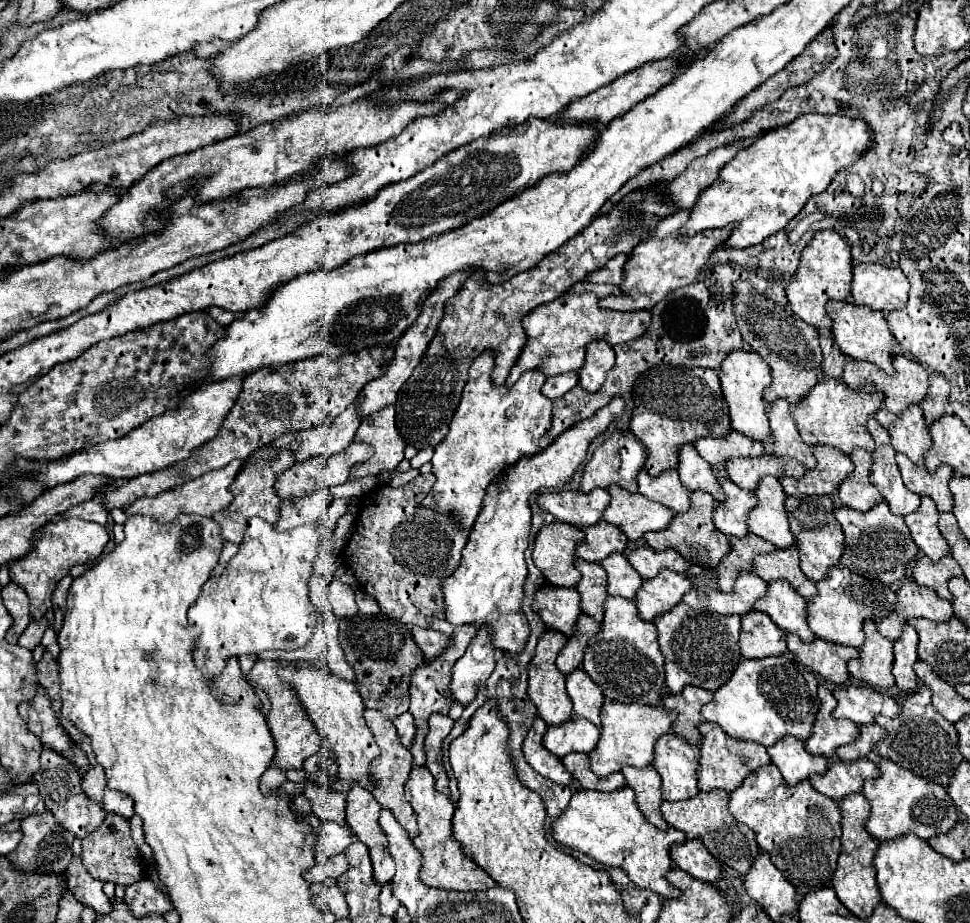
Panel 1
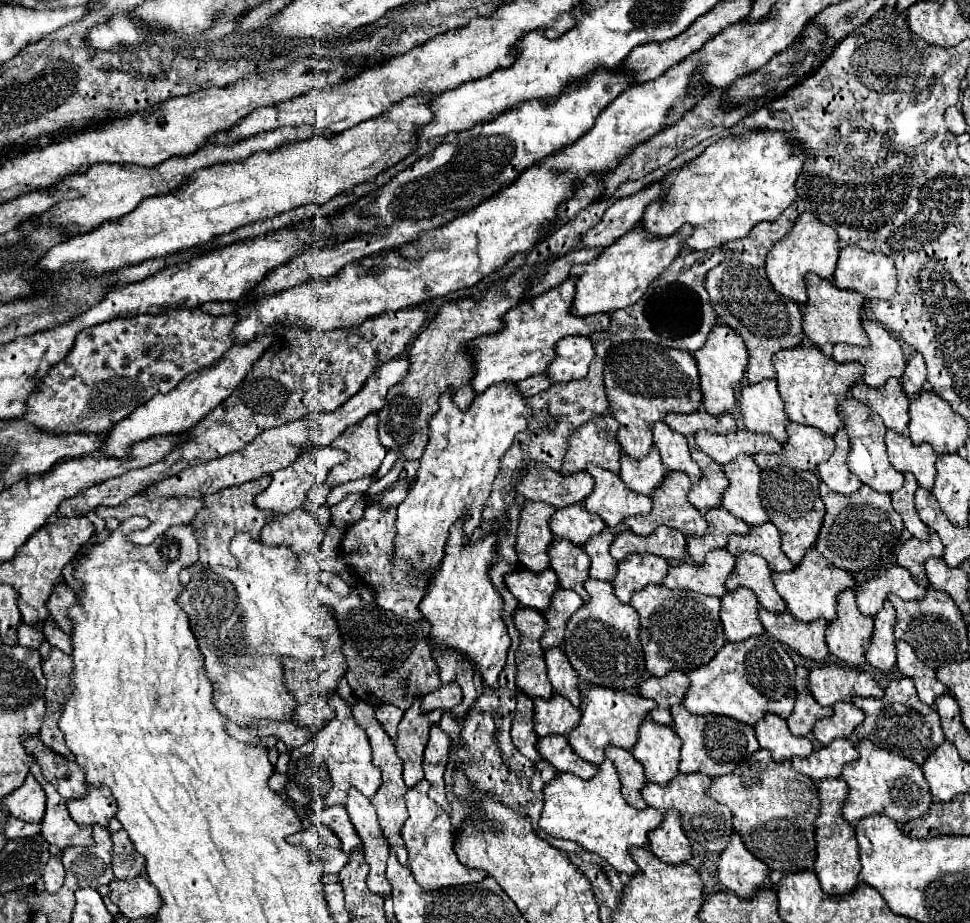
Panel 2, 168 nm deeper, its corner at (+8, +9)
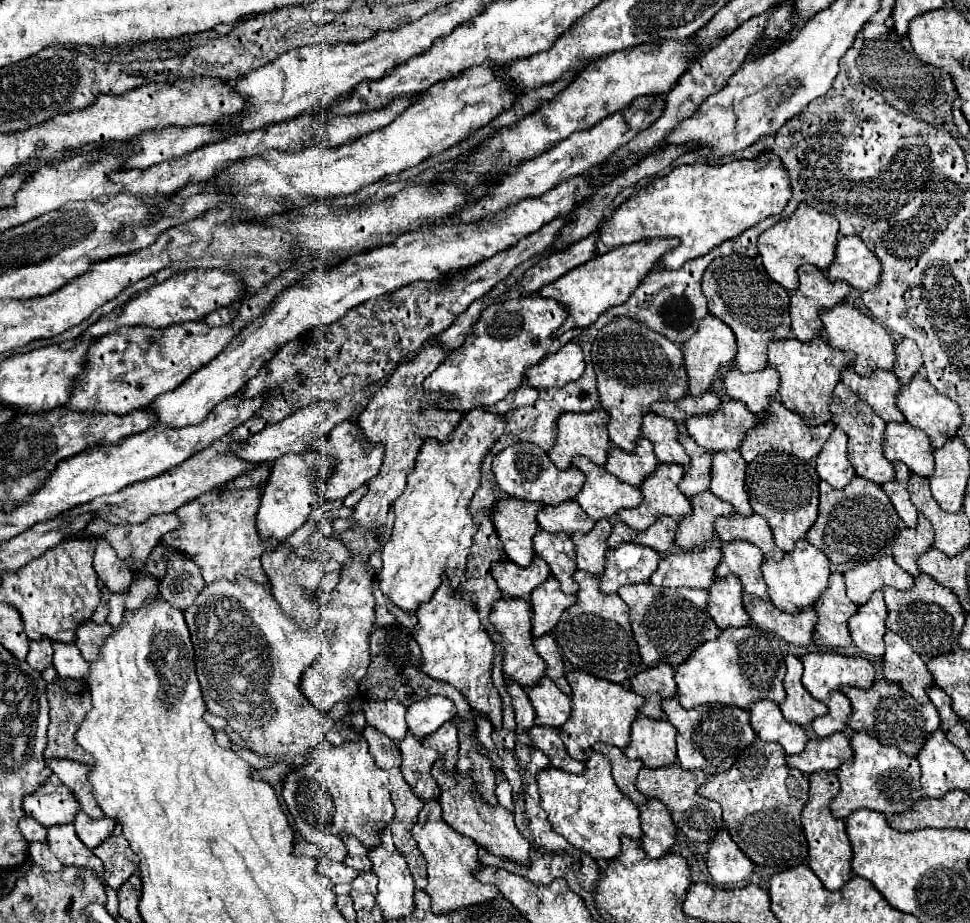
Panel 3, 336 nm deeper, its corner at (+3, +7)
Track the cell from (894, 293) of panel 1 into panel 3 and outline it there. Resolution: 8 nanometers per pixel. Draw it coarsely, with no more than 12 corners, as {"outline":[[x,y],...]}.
{"outline":[[855,234],[837,240],[827,278],[863,292],[881,262]]}

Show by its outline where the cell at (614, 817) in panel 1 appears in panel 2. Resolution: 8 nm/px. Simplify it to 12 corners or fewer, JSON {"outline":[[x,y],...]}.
{"outline":[[606,758],[544,786],[540,828],[638,874],[660,810],[634,810]]}

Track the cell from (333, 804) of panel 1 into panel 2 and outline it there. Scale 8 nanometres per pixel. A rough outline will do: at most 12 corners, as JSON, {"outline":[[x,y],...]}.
{"outline":[[344,806],[314,812],[312,822],[326,824],[344,852],[362,846]]}

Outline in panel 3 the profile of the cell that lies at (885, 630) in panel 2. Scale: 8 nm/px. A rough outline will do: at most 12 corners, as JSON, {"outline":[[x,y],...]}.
{"outline":[[883,590],[849,618],[853,644],[883,656],[887,606]]}

